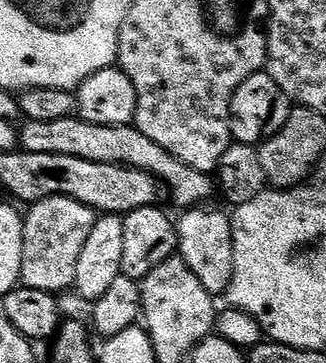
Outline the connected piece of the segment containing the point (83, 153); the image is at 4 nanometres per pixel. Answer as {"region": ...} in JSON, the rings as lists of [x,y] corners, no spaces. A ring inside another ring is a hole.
{"region":[[[72,115],[65,119],[53,119],[49,123],[24,120],[17,130],[19,149],[25,153],[73,155],[73,159],[89,159],[93,163],[110,165],[128,165],[145,171],[166,188],[167,185],[171,188],[171,197],[179,204],[180,210],[193,209],[196,205],[210,202],[211,192],[214,194],[217,189],[216,182],[208,174],[193,171],[191,167],[181,163],[161,147],[157,147],[157,143],[141,135],[141,131],[135,128],[134,124],[109,127],[97,123],[85,123],[78,115]]]}

